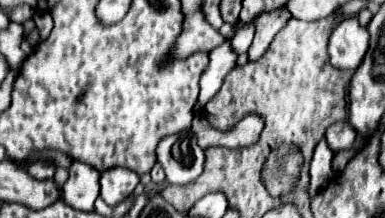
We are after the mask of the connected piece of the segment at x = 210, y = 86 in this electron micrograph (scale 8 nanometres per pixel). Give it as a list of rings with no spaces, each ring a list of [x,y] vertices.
[[[226,41],[222,45],[218,45],[216,49],[212,49],[208,53],[208,65],[202,73],[202,79],[200,79],[200,97],[198,97],[198,103],[196,103],[196,113],[202,113],[204,105],[210,101],[210,97],[214,97],[224,81],[224,77],[228,75],[228,71],[232,67],[236,67],[236,59],[238,59],[238,53],[232,49],[232,45]]]

